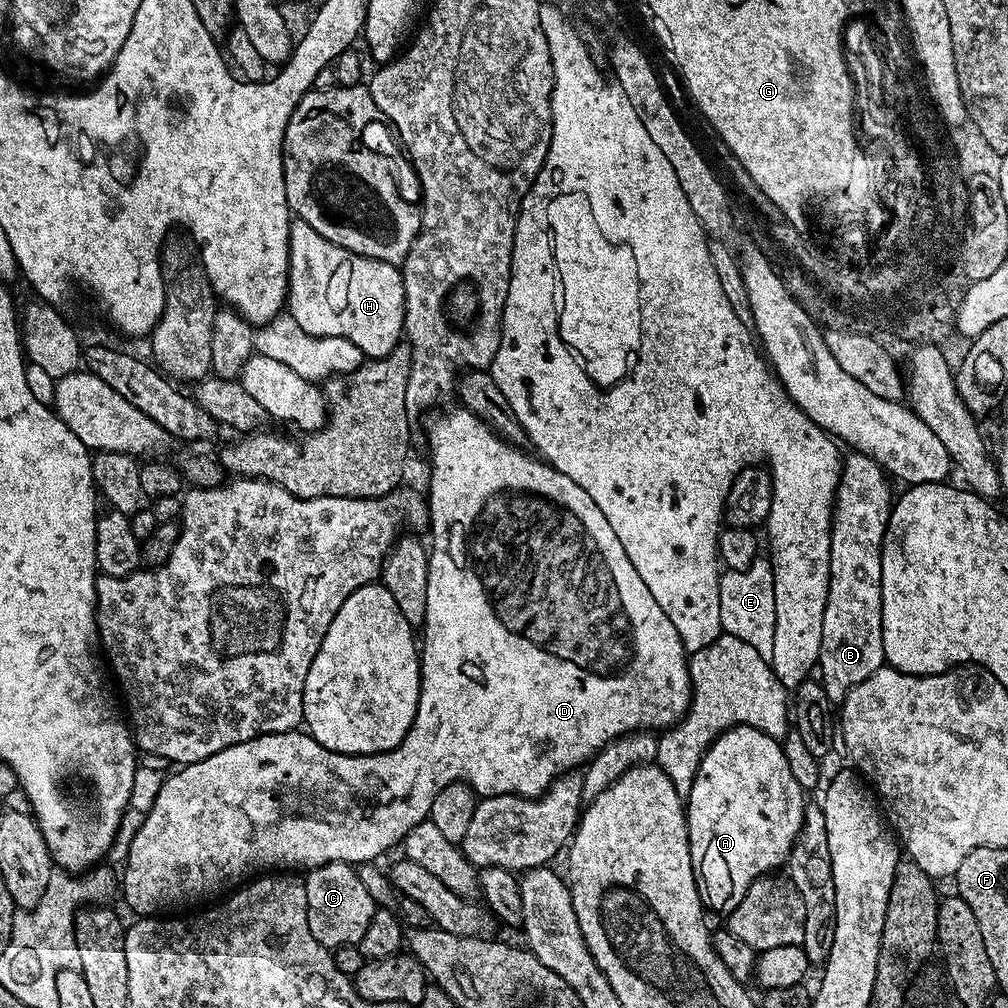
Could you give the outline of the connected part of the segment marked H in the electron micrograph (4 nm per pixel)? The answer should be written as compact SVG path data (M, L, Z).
M299 218L293 219L288 226L288 298L286 301L286 312L294 318L294 322L298 322L298 326L302 326L302 330L306 330L306 334L311 336L341 336L350 342L354 342L354 346L358 346L358 350L364 352L365 357L379 358L388 356L396 349L396 345L401 343L404 336L404 274L397 265L390 262L382 262L374 258L366 258L354 254L350 250L346 250L342 246L338 246L334 242L330 242L326 238L322 238L322 234L318 234L314 230L314 226L310 226L305 220Z

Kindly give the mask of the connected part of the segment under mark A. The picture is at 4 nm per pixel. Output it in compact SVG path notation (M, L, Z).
M738 725L717 736L698 766L698 774L686 797L688 845L700 901L709 913L734 911L748 887L759 876L772 874L787 865L788 855L802 830L806 792L790 774L784 745L757 728Z

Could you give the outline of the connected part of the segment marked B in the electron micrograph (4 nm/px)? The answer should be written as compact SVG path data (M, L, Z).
M852 452L843 457L840 481L836 487L836 502L832 505L830 582L826 610L822 614L822 646L818 661L818 679L834 702L843 701L845 694L854 690L858 682L870 678L870 674L886 664L882 646L882 550L894 503L892 488L888 483L888 473L870 457L863 456L861 452Z

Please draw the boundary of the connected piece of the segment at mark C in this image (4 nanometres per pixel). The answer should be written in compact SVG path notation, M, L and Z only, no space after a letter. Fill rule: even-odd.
M324 864L311 869L303 877L308 907L310 934L323 948L335 950L345 944L359 945L360 939L372 925L372 915L376 913L377 903L362 886L355 867L350 864Z

